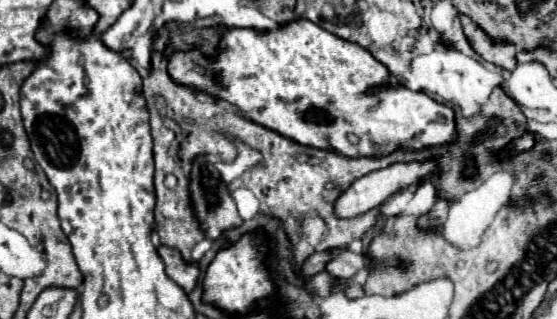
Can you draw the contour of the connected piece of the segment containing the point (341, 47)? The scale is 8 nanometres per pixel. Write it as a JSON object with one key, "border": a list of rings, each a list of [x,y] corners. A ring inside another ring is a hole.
{"border":[[[294,20],[292,24],[284,24],[282,28],[278,30],[254,30],[254,28],[230,28],[228,32],[224,32],[222,36],[222,44],[220,44],[220,56],[216,62],[208,62],[200,52],[174,52],[168,60],[168,72],[172,72],[172,78],[174,80],[180,80],[180,84],[188,84],[188,86],[194,86],[194,88],[200,88],[200,92],[204,94],[210,94],[210,96],[216,96],[218,100],[224,100],[232,106],[236,106],[240,112],[244,112],[250,120],[254,120],[256,124],[262,124],[298,144],[304,144],[304,146],[314,146],[314,148],[328,148],[328,150],[334,150],[342,156],[348,156],[348,158],[382,158],[382,156],[388,156],[396,150],[404,150],[404,152],[420,152],[424,148],[430,148],[430,146],[450,146],[450,144],[458,144],[458,132],[456,132],[456,114],[450,106],[444,106],[436,100],[432,100],[428,94],[424,92],[412,92],[404,86],[392,86],[390,82],[390,72],[384,64],[380,64],[378,60],[372,58],[370,52],[366,52],[364,48],[360,48],[358,44],[352,44],[352,42],[346,42],[346,40],[340,40],[338,36],[332,36],[330,32],[326,32],[324,28],[320,28],[318,24],[310,22],[310,20]]]}

